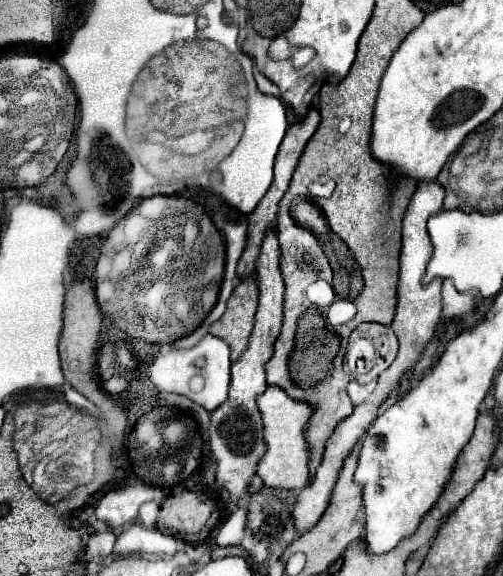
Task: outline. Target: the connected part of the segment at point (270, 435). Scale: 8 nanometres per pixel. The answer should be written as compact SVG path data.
M268 385L268 389L258 397L258 409L264 423L264 441L268 445L266 455L260 459L256 473L262 477L266 487L294 489L300 491L310 483L310 453L304 441L304 429L312 419L312 405L306 401L296 401L284 393L278 385Z

